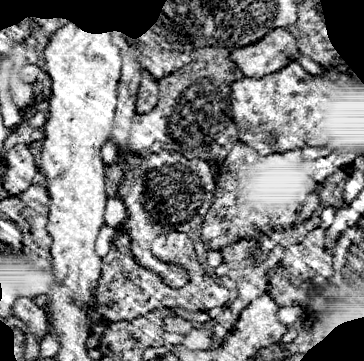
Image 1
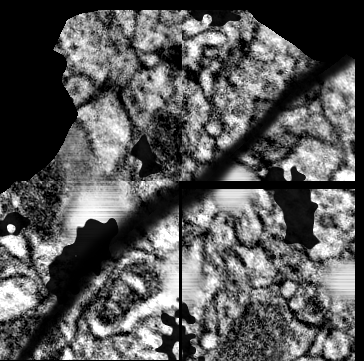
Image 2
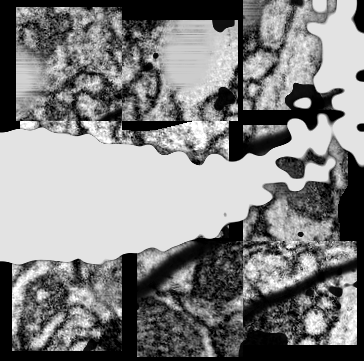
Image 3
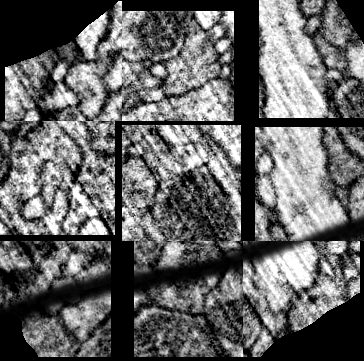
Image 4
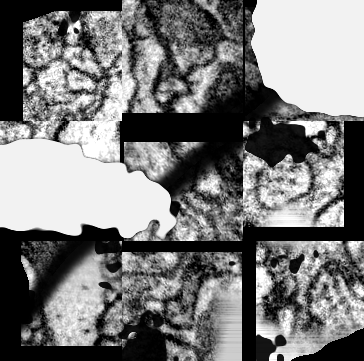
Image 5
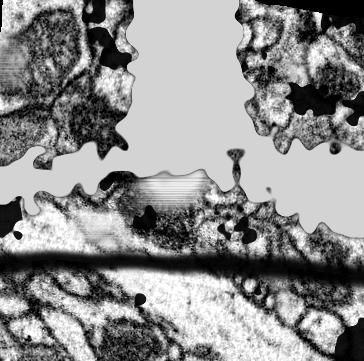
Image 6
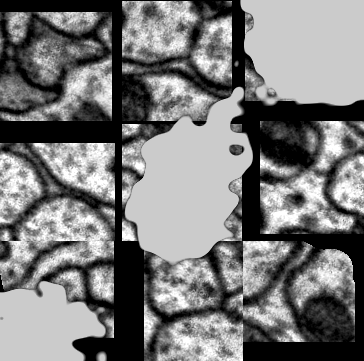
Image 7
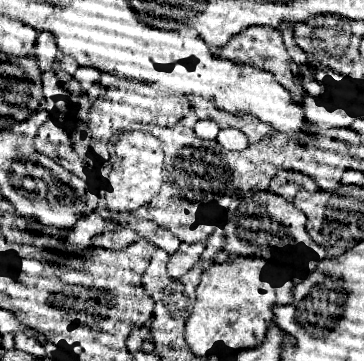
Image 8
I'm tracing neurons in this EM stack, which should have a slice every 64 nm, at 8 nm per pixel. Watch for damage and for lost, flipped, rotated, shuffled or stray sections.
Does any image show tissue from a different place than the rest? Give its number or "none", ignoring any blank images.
7

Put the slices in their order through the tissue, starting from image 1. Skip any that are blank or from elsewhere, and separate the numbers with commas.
1, 4, 6, 5, 3, 8, 2

